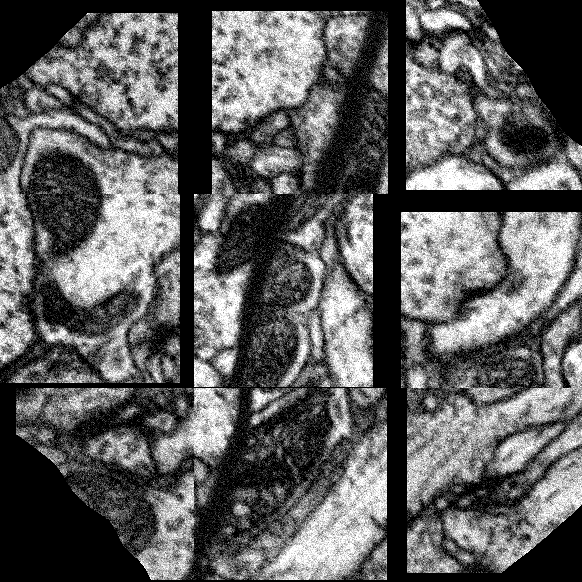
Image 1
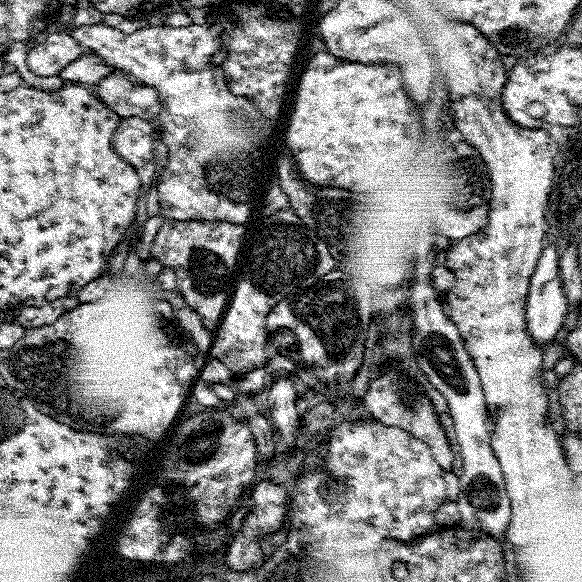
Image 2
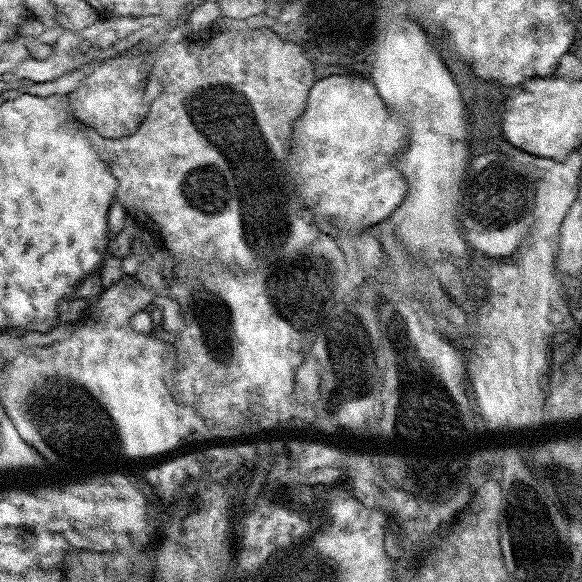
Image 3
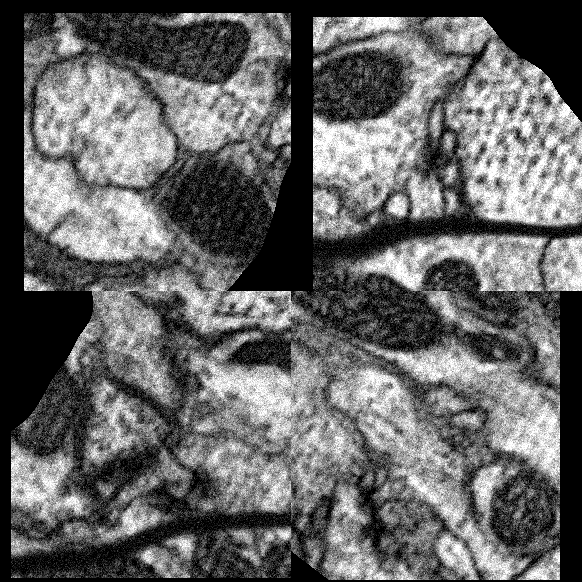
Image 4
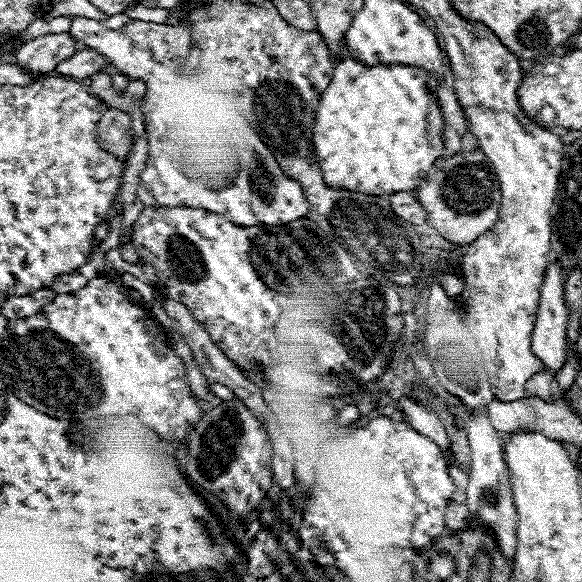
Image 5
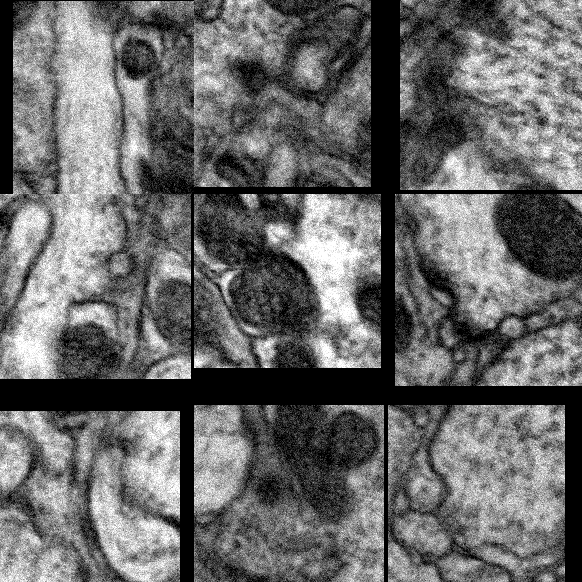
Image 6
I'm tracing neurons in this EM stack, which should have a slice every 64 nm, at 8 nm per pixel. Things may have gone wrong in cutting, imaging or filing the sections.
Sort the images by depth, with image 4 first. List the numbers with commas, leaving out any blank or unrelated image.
4, 3, 1, 6, 2, 5

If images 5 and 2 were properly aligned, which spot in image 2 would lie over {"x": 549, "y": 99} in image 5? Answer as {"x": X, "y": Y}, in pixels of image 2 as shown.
{"x": 538, "y": 95}

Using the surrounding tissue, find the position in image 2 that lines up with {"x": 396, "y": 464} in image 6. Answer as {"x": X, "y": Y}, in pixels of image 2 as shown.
{"x": 168, "y": 164}

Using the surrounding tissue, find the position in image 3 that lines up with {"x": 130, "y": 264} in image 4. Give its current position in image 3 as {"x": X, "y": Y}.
{"x": 438, "y": 55}

